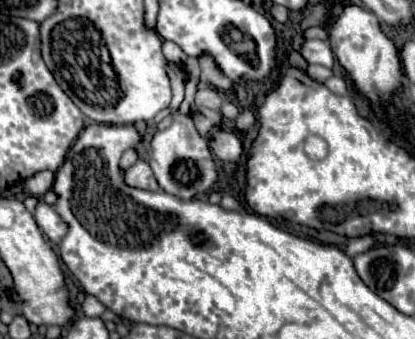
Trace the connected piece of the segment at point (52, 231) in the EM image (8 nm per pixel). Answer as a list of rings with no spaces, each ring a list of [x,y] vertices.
[[[44,201],[38,203],[36,207],[36,213],[34,213],[34,219],[38,223],[38,227],[46,233],[46,237],[52,241],[52,243],[60,243],[60,239],[64,237],[64,233],[68,231],[68,225],[64,225],[64,219],[54,211],[52,205],[46,205]]]

